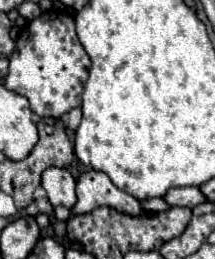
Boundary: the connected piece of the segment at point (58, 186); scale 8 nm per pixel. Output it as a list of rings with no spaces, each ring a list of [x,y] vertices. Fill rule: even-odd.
[[[46,168],[42,172],[42,188],[48,194],[52,206],[72,208],[76,204],[74,178],[66,168]]]

